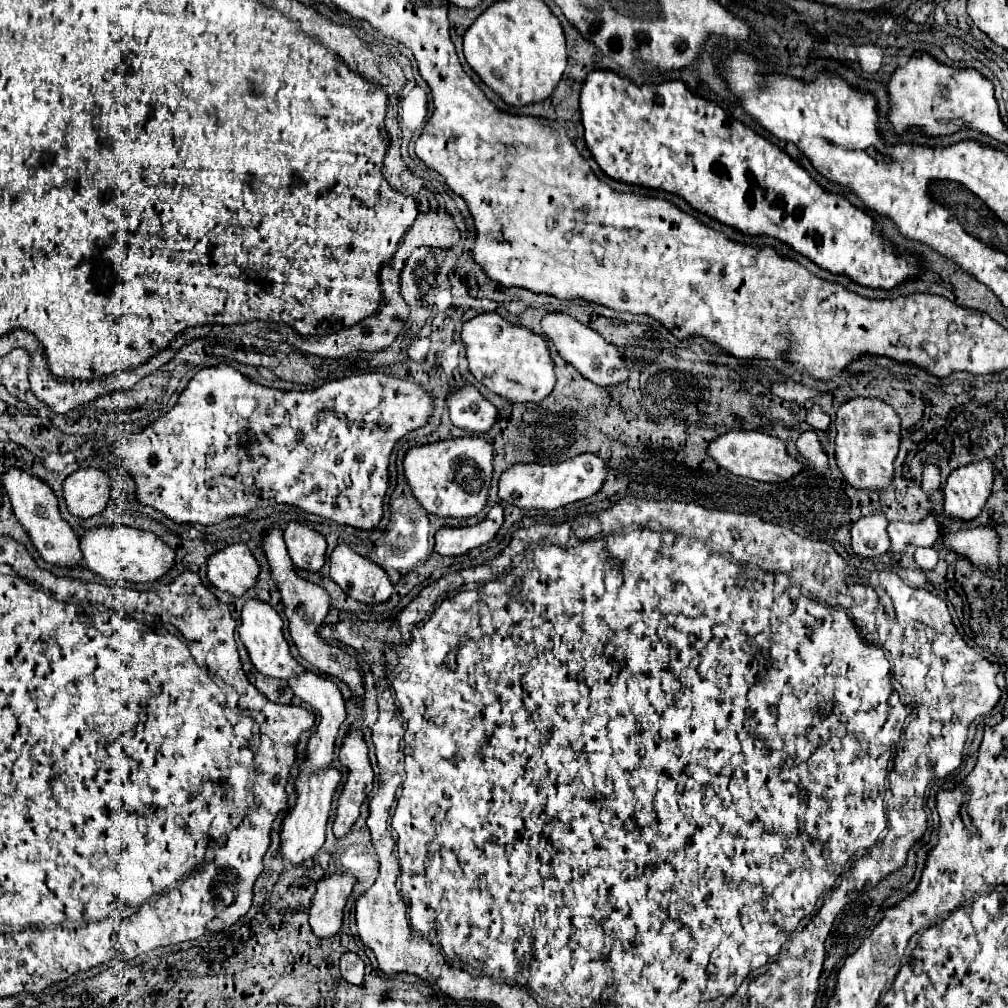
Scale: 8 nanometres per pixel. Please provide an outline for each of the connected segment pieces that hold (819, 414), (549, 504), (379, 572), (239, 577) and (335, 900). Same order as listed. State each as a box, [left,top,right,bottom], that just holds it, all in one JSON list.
[[806,406,831,430],[498,454,604,510],[330,544,392,604],[206,544,258,596],[310,872,356,938]]

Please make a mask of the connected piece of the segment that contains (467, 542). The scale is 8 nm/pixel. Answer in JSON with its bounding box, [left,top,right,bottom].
[436,506,504,556]

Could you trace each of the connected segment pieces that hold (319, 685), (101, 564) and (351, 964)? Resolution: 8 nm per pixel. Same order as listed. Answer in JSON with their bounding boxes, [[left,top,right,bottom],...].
[[280,670,346,870],[80,524,174,582],[340,952,364,984]]

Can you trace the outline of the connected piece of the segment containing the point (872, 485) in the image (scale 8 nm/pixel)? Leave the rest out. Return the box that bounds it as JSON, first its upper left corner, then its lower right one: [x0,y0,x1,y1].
[836,398,900,490]

